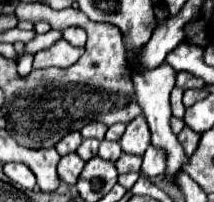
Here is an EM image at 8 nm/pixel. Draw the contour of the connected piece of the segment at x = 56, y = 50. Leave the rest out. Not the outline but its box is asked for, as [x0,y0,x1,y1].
[33,40,85,68]

